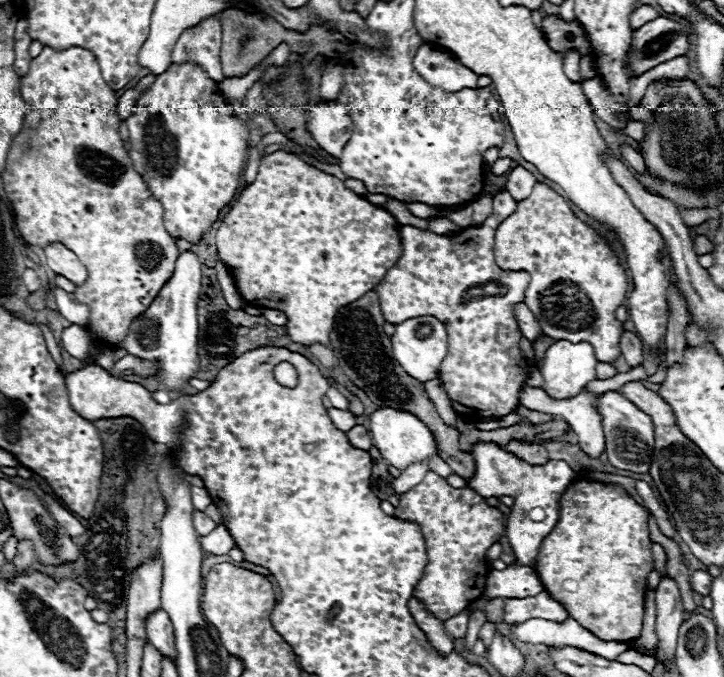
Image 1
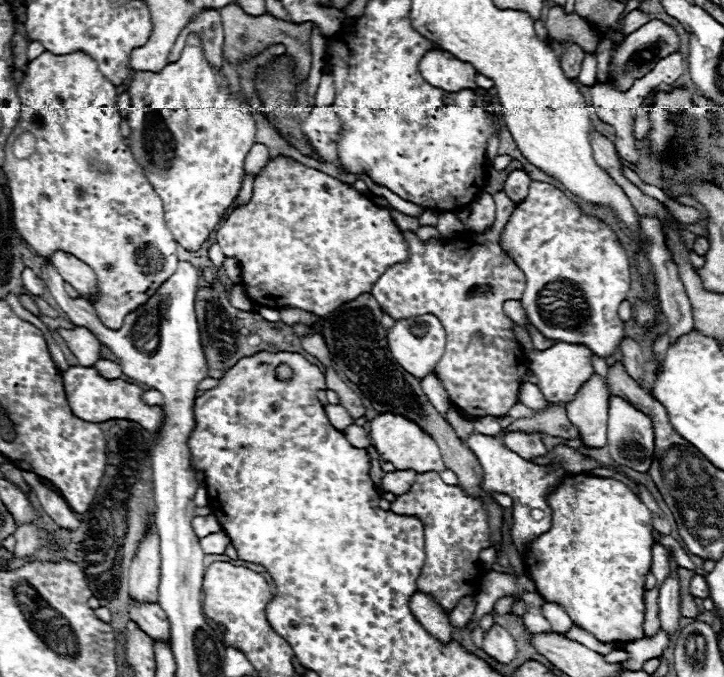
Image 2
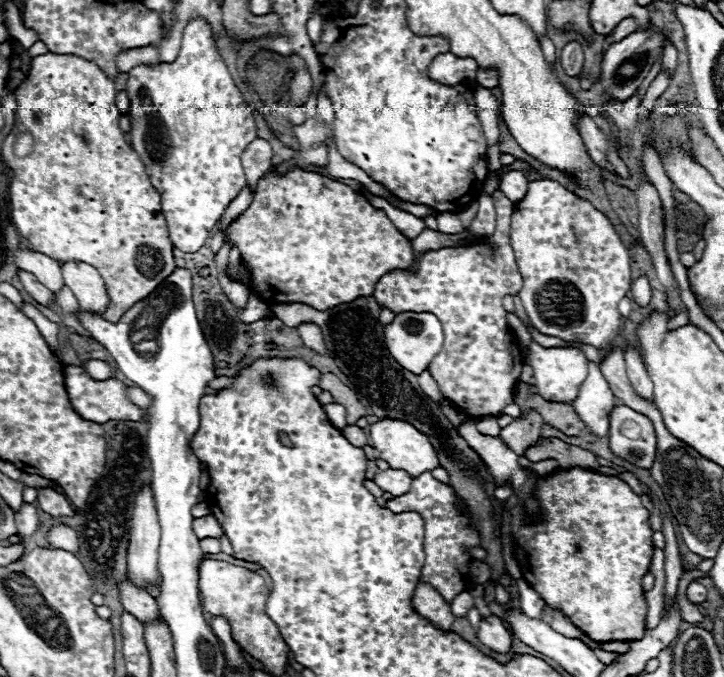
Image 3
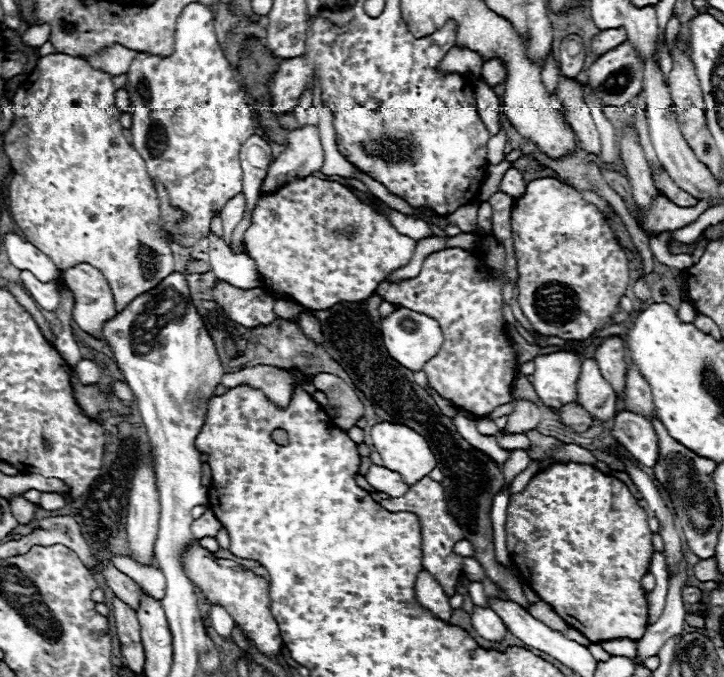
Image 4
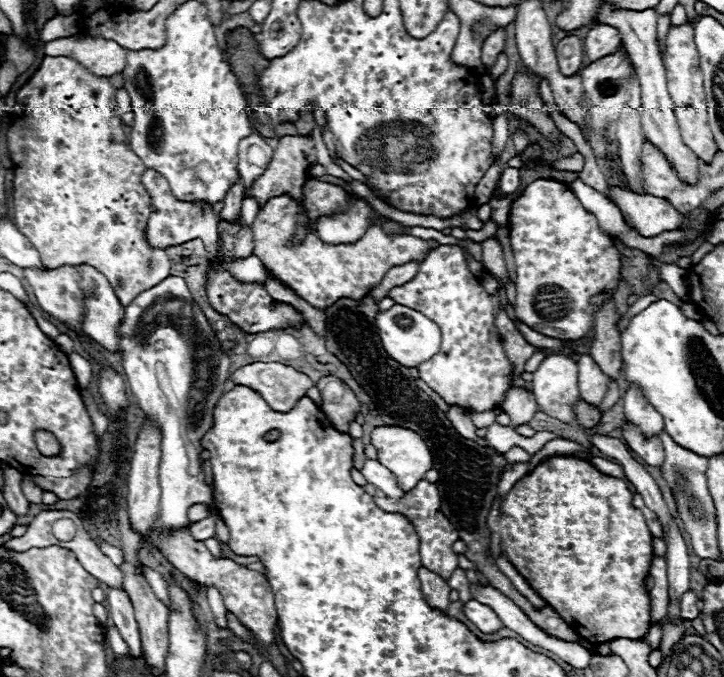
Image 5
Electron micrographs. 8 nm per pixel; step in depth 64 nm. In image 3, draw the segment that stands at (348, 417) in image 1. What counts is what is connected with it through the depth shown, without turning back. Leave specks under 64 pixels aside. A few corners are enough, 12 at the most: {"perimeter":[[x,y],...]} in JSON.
{"perimeter":[[326,404],[324,412],[336,428],[346,426],[346,412],[340,404]]}

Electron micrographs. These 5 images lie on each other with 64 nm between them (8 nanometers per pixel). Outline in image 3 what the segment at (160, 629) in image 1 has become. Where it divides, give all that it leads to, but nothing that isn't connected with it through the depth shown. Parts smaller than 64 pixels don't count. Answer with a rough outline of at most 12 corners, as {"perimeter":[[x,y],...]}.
{"perimeter":[[128,578],[118,580],[122,606],[140,622],[158,616],[158,604]]}

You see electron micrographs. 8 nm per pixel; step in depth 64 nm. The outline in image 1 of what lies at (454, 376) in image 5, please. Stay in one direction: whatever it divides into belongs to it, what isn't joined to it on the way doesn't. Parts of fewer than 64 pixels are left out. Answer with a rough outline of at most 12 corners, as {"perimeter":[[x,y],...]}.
{"perimeter":[[402,226],[374,288],[384,318],[436,316],[440,380],[456,412],[520,406],[528,360],[512,304],[528,272],[502,270],[496,228]]}

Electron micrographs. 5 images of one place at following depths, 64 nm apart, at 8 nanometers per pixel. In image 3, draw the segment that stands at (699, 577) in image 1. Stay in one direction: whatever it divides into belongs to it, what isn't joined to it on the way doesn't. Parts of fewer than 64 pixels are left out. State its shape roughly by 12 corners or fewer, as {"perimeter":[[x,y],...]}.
{"perimeter":[[692,582],[686,596],[692,604],[702,604],[708,590],[698,582]]}

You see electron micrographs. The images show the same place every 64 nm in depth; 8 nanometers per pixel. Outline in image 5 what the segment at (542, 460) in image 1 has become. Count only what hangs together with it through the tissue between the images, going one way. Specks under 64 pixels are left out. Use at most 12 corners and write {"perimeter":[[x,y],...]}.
{"perimeter":[[510,386],[502,404],[510,426],[532,420],[538,410],[528,388]]}

